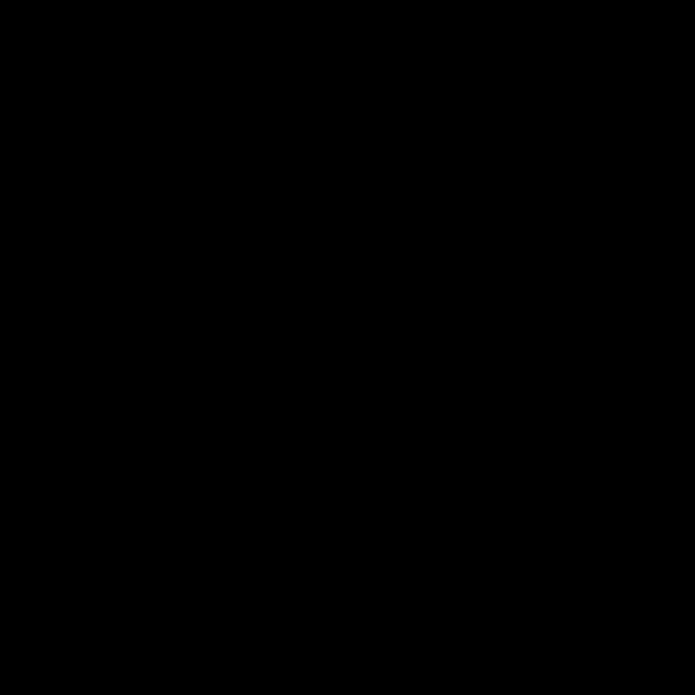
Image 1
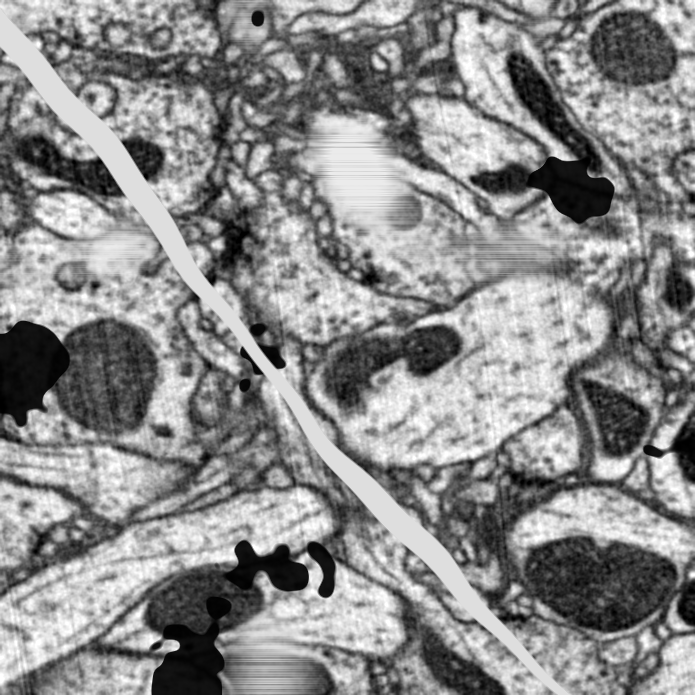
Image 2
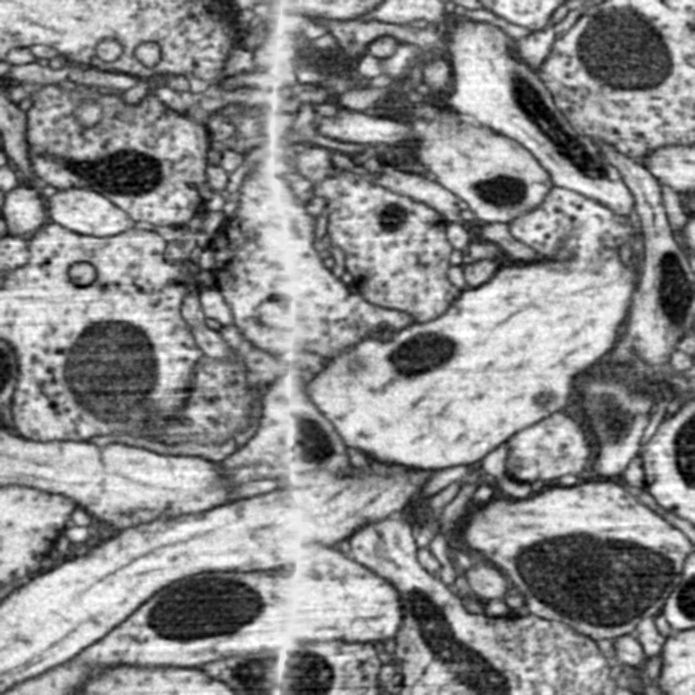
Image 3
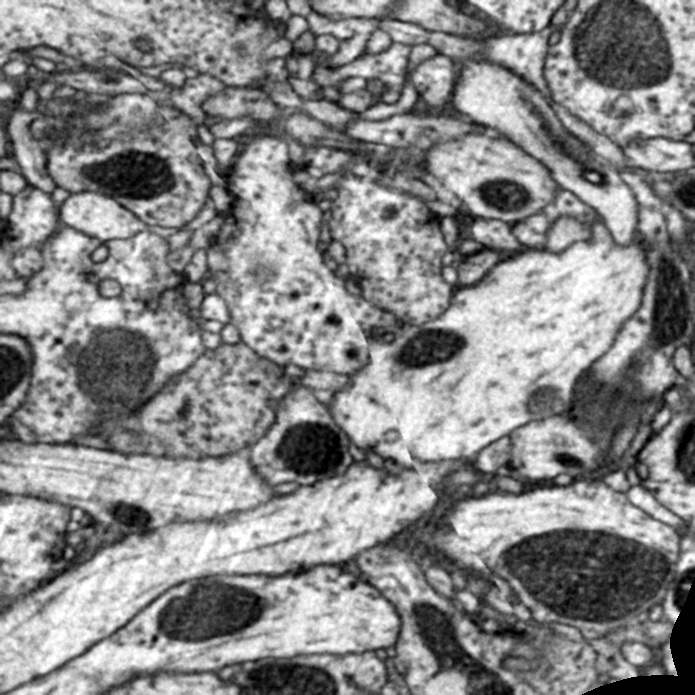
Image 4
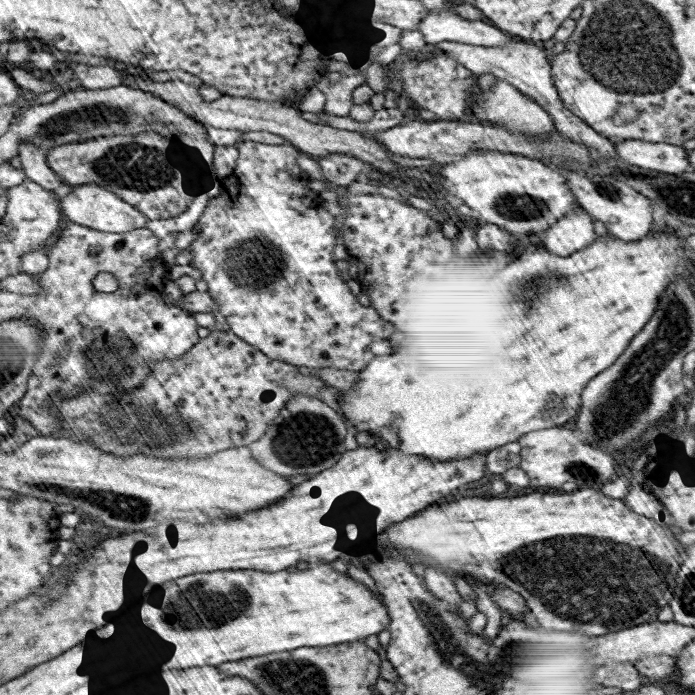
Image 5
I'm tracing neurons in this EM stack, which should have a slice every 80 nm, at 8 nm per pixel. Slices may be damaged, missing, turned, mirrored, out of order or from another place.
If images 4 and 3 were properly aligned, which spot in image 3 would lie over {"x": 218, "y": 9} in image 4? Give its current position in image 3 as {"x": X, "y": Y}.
{"x": 223, "y": 21}

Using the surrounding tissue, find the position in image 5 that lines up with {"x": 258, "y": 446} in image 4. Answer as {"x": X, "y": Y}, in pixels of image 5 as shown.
{"x": 253, "y": 439}

